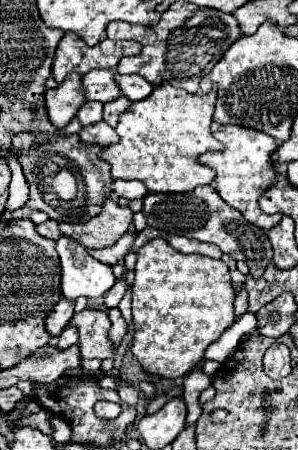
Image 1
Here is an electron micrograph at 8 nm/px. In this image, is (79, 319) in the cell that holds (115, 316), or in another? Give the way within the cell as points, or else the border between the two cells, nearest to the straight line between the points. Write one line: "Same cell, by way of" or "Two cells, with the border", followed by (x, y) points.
Two cells, with the border (107, 311), (108, 317), (112, 322), (112, 326), (109, 332), (109, 338), (112, 340), (112, 343), (114, 343), (114, 345), (117, 346)

